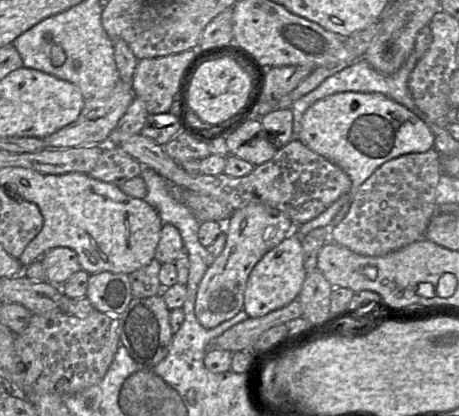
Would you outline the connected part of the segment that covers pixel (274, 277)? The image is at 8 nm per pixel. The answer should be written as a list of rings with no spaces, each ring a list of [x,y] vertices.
[[[297,226],[279,245],[268,251],[249,274],[244,293],[244,311],[252,318],[262,317],[296,299],[305,280],[303,248]]]

